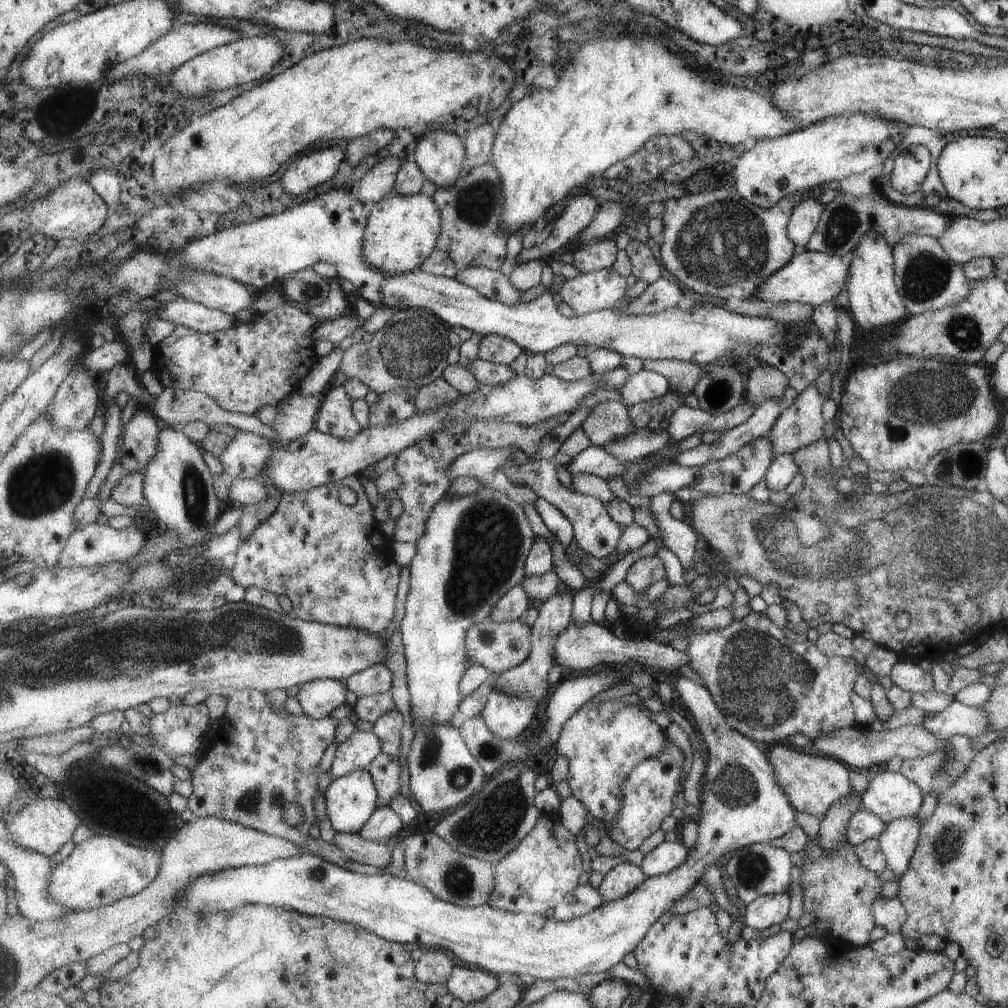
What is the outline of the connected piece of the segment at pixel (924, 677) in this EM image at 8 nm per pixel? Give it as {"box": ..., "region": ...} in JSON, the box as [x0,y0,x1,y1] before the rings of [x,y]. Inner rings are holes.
{"box":[889,659,932,693],"region":[[[909,659],[898,660],[891,667],[889,678],[893,685],[908,693],[932,690],[931,675],[923,672],[916,661]]]}

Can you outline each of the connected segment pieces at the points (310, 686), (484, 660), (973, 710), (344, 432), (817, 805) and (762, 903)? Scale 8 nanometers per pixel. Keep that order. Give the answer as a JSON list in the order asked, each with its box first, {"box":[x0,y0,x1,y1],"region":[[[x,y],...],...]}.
[{"box":[296,679,346,719],"region":[[[317,679],[299,686],[296,698],[304,714],[316,719],[328,717],[336,708],[346,704],[346,684],[337,679]]]},{"box":[466,616,533,676],"region":[[[489,616],[468,630],[466,645],[470,664],[483,665],[493,676],[498,675],[519,666],[529,658],[533,649],[532,626],[523,619],[512,623],[498,623]]]},{"box":[918,698,989,741],"region":[[[954,698],[940,712],[925,712],[918,725],[942,741],[953,735],[965,735],[971,739],[988,732],[989,719],[981,707],[967,706]]]},{"box":[315,380,363,439],"region":[[[335,380],[325,391],[315,428],[322,433],[342,439],[356,437],[363,426],[357,422],[353,403],[354,400],[349,396],[343,381]]]},{"box":[765,742,847,818],"region":[[[777,742],[769,745],[768,751],[765,756],[775,768],[775,778],[779,782],[780,786],[787,792],[787,796],[791,805],[799,812],[810,814],[811,816],[821,818],[827,810],[829,810],[833,801],[839,801],[843,794],[847,792],[847,770],[843,768],[846,764],[841,764],[841,761],[837,759],[833,760],[831,757],[826,756],[807,756],[807,754],[801,754],[801,752],[795,752],[793,748],[787,748],[787,744]]]},{"box":[747,893,789,933],"region":[[[785,893],[766,894],[756,897],[747,905],[747,925],[755,933],[779,924],[787,918],[789,895]]]}]

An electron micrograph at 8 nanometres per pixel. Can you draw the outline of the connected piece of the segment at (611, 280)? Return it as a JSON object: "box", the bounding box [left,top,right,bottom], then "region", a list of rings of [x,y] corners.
{"box":[559,268,627,315],"region":[[[611,268],[567,279],[559,293],[577,315],[586,315],[615,308],[624,300],[627,289],[627,278]]]}

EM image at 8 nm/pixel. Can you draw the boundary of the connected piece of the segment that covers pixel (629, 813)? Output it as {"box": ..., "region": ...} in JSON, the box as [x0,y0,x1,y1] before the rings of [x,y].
{"box":[605,740,685,850],"region":[[[669,740],[663,753],[647,759],[634,768],[622,790],[624,807],[620,817],[611,828],[605,828],[607,835],[613,841],[616,841],[623,849],[637,850],[661,828],[663,820],[675,810],[675,804],[673,804],[675,794],[682,792],[679,786],[681,786],[683,764],[685,764],[685,754],[681,752],[681,748],[677,748]]]}

